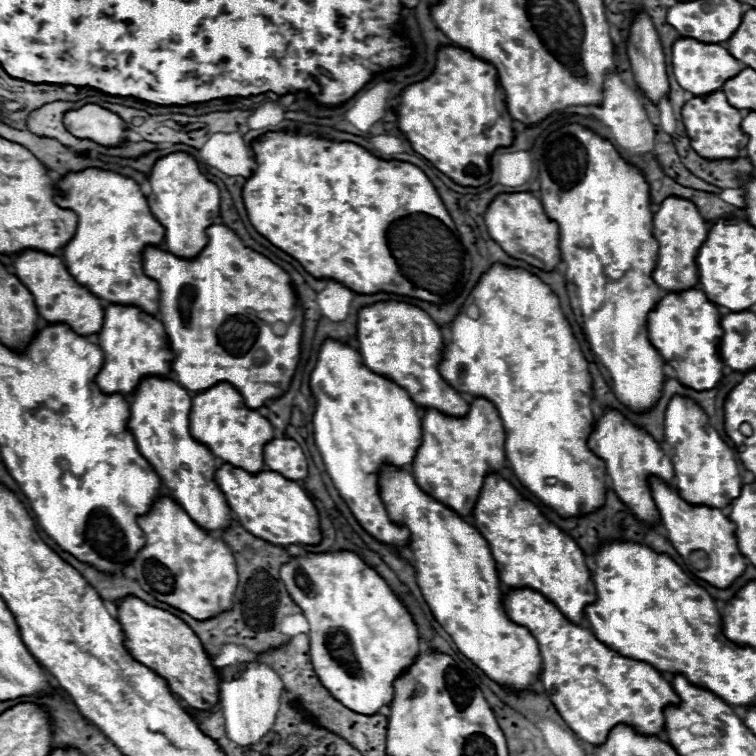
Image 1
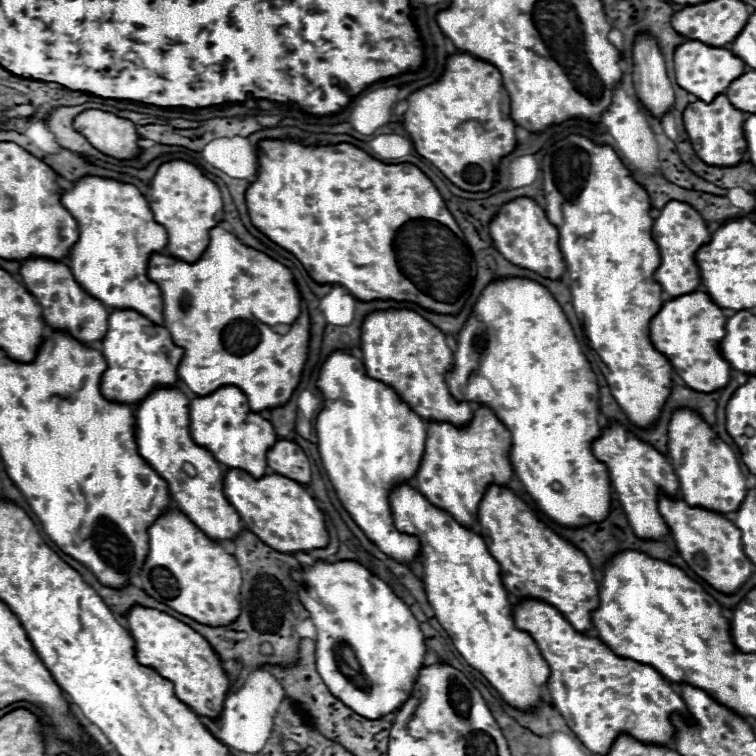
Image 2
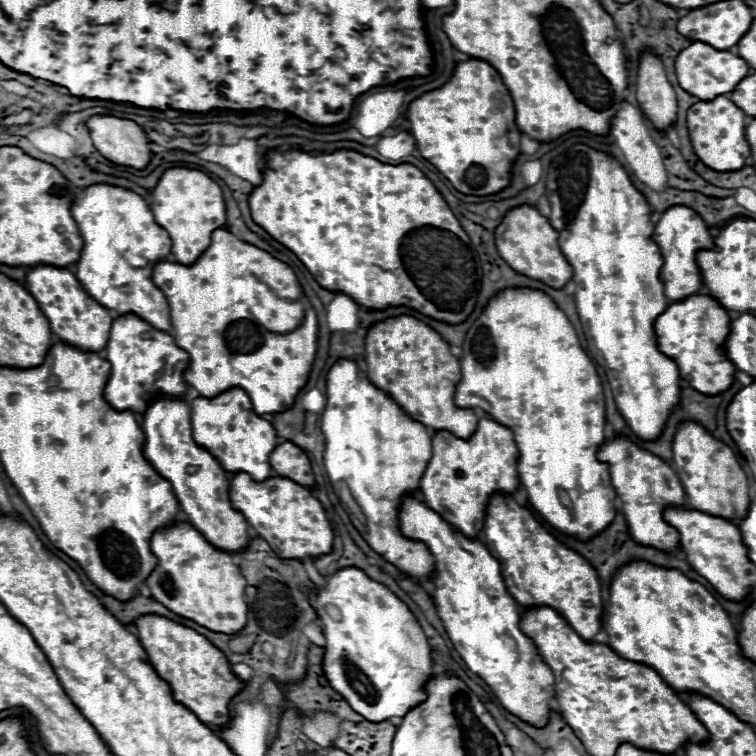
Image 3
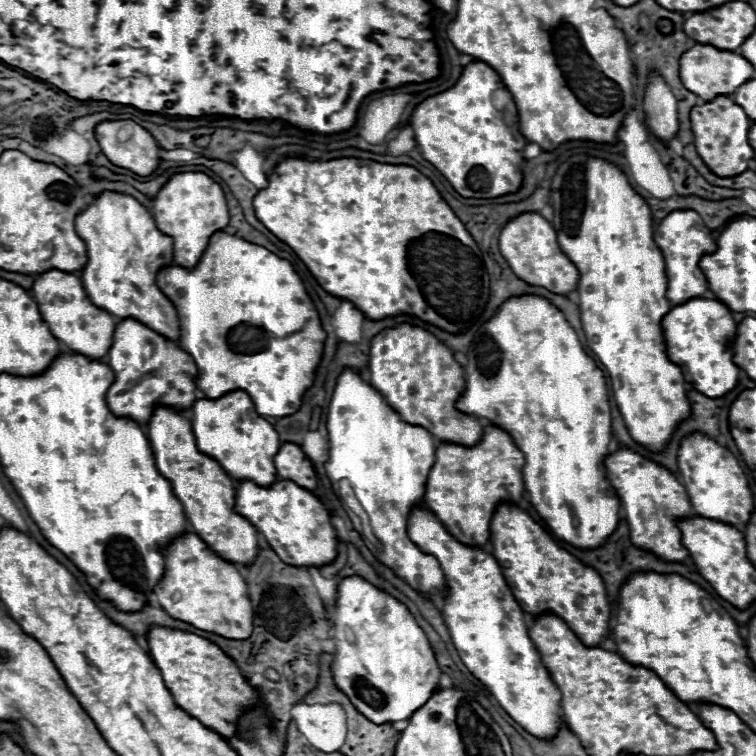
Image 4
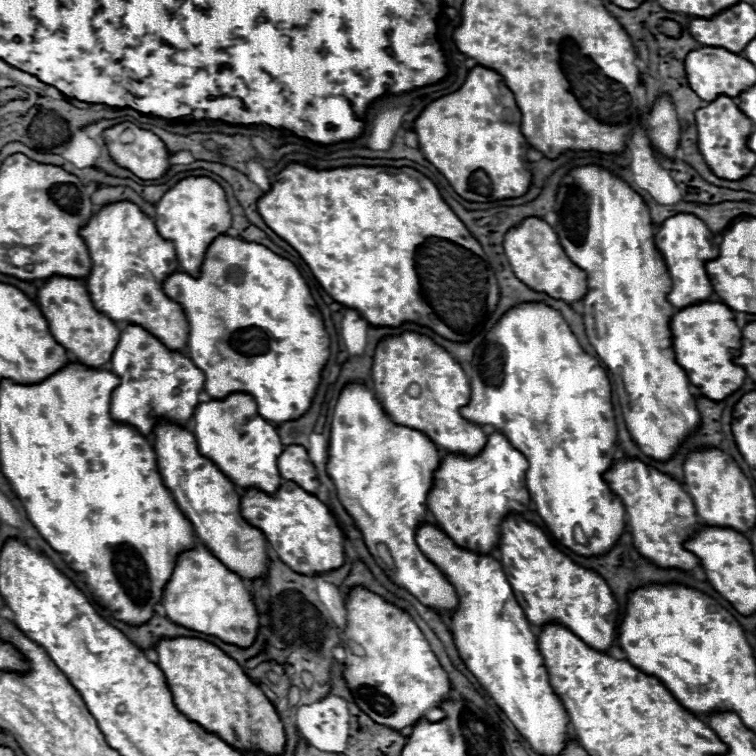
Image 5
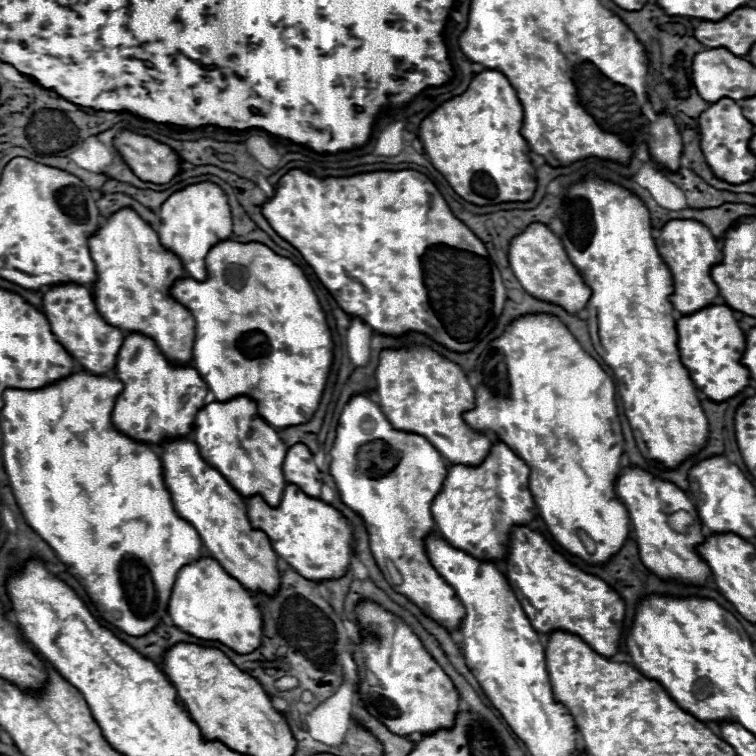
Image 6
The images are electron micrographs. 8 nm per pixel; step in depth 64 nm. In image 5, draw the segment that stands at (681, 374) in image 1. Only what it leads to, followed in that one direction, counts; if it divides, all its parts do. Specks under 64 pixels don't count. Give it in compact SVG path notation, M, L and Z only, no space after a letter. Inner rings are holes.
M702 302L678 310L672 316L672 346L676 362L686 370L688 380L710 400L724 400L736 392L746 378L746 370L734 360L740 356L742 330L736 326L734 312L720 302Z

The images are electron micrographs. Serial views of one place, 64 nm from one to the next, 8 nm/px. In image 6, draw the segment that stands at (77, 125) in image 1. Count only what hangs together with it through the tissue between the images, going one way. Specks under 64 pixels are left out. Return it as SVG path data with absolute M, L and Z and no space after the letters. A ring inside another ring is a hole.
M124 130L116 136L114 146L130 170L144 182L168 184L176 174L180 174L182 158L166 144L160 144L148 136Z

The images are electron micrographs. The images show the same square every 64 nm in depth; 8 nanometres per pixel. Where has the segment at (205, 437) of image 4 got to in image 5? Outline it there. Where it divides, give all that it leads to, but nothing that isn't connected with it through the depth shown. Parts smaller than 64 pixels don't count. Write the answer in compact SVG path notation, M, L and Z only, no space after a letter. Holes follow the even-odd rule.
M232 394L224 400L210 400L196 406L192 434L196 438L202 456L212 460L220 472L230 478L236 486L248 490L258 488L266 494L276 494L282 476L278 470L278 456L284 450L278 432L270 426L256 410L252 396Z

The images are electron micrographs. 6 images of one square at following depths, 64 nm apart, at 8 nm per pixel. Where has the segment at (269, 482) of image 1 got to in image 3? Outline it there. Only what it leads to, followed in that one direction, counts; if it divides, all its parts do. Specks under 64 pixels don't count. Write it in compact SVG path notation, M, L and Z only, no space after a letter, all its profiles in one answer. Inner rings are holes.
M234 474L230 480L230 502L234 510L244 514L248 526L284 560L318 558L332 552L334 532L322 504L292 480L274 476L264 482L254 482L248 474Z

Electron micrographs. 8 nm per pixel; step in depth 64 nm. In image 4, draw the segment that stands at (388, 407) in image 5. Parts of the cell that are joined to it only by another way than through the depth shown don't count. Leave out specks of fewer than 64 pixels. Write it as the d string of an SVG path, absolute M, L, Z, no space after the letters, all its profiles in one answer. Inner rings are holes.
M400 324L380 332L372 338L368 370L372 386L404 422L426 428L440 442L476 446L482 440L482 424L456 410L456 400L464 394L466 384L464 370L454 360L450 348L438 342L434 334L410 324Z

